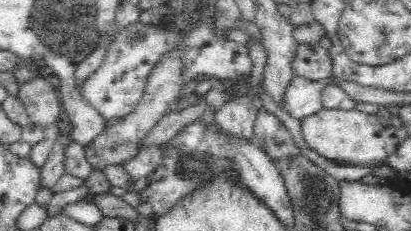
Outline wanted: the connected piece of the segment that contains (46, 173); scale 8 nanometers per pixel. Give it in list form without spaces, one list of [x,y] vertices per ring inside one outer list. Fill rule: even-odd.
[[[68,119],[63,120],[60,135],[55,140],[47,161],[40,167],[41,188],[53,187],[59,181],[59,177],[65,174],[65,151],[73,143],[74,126]]]

